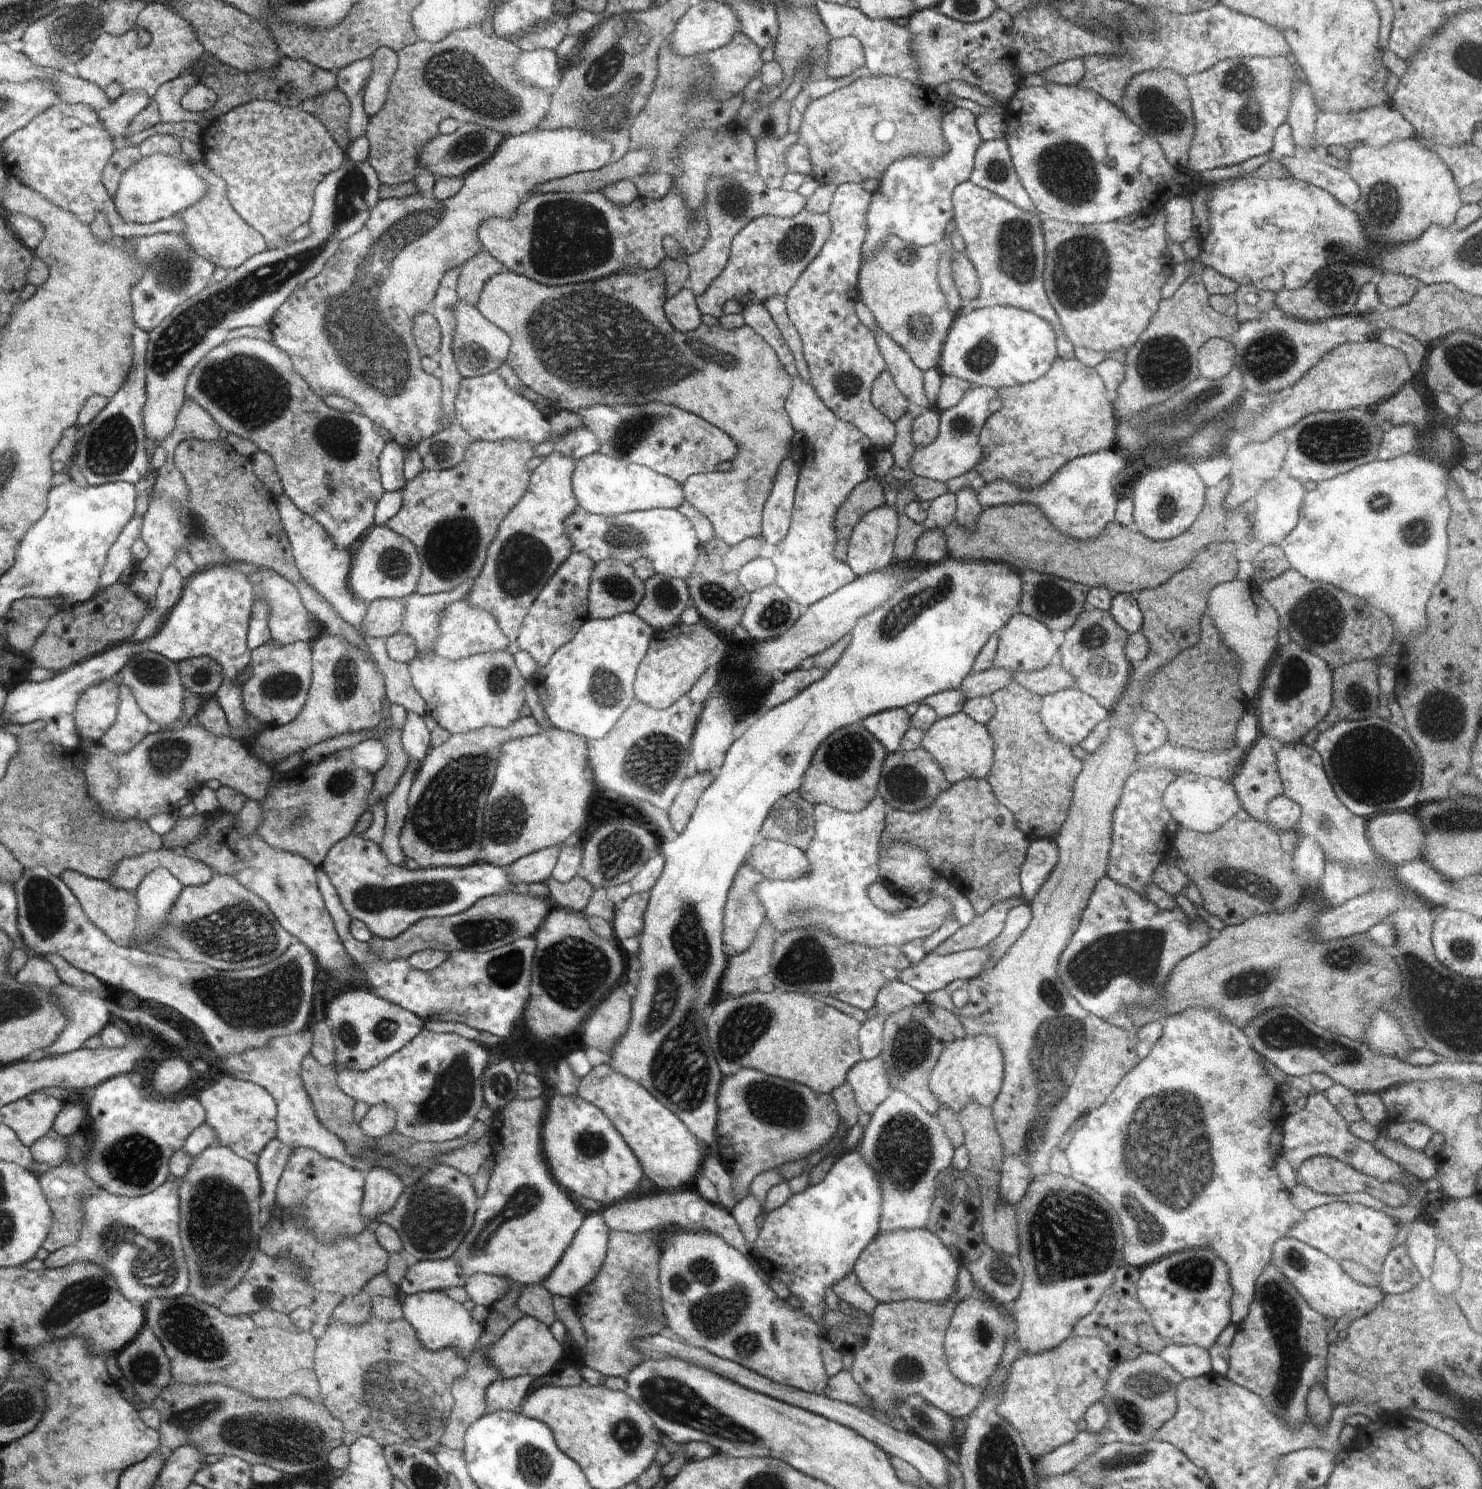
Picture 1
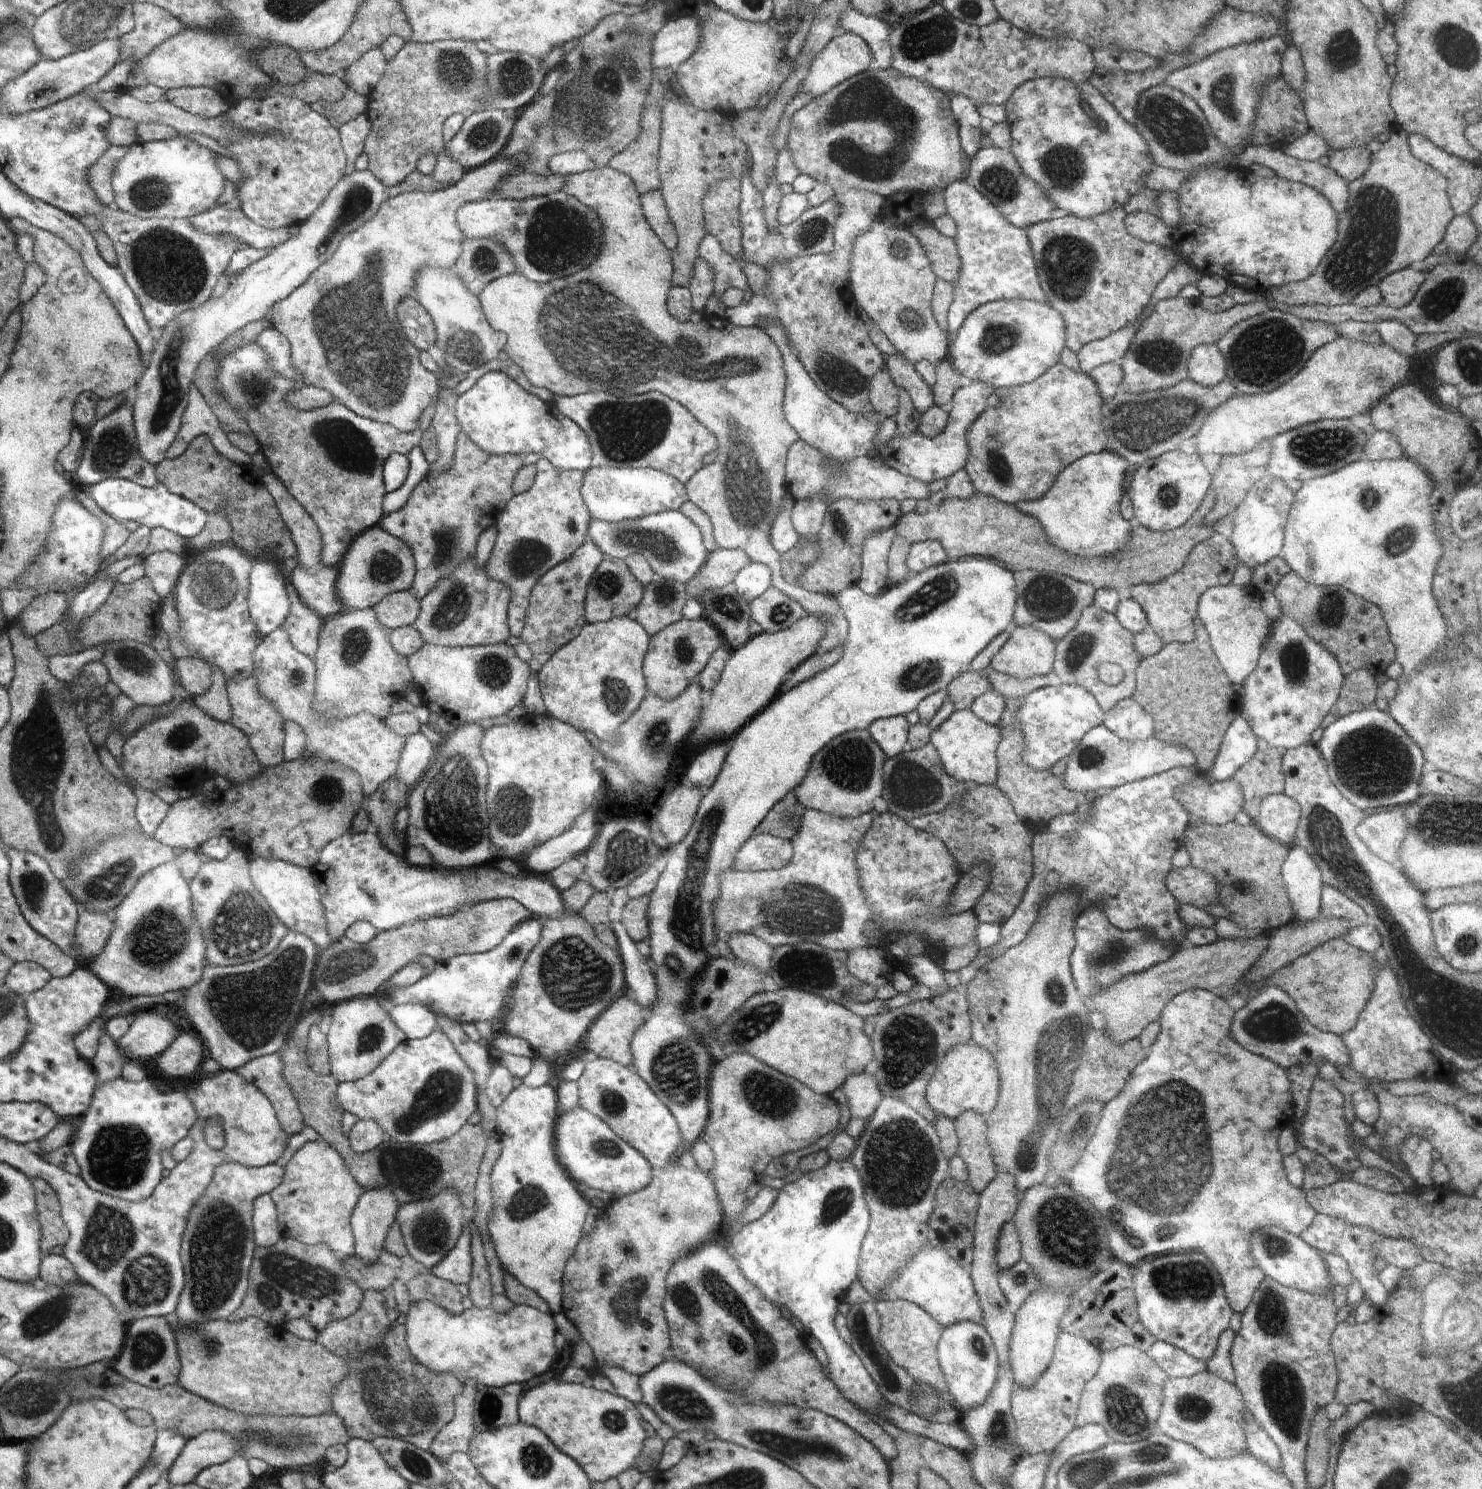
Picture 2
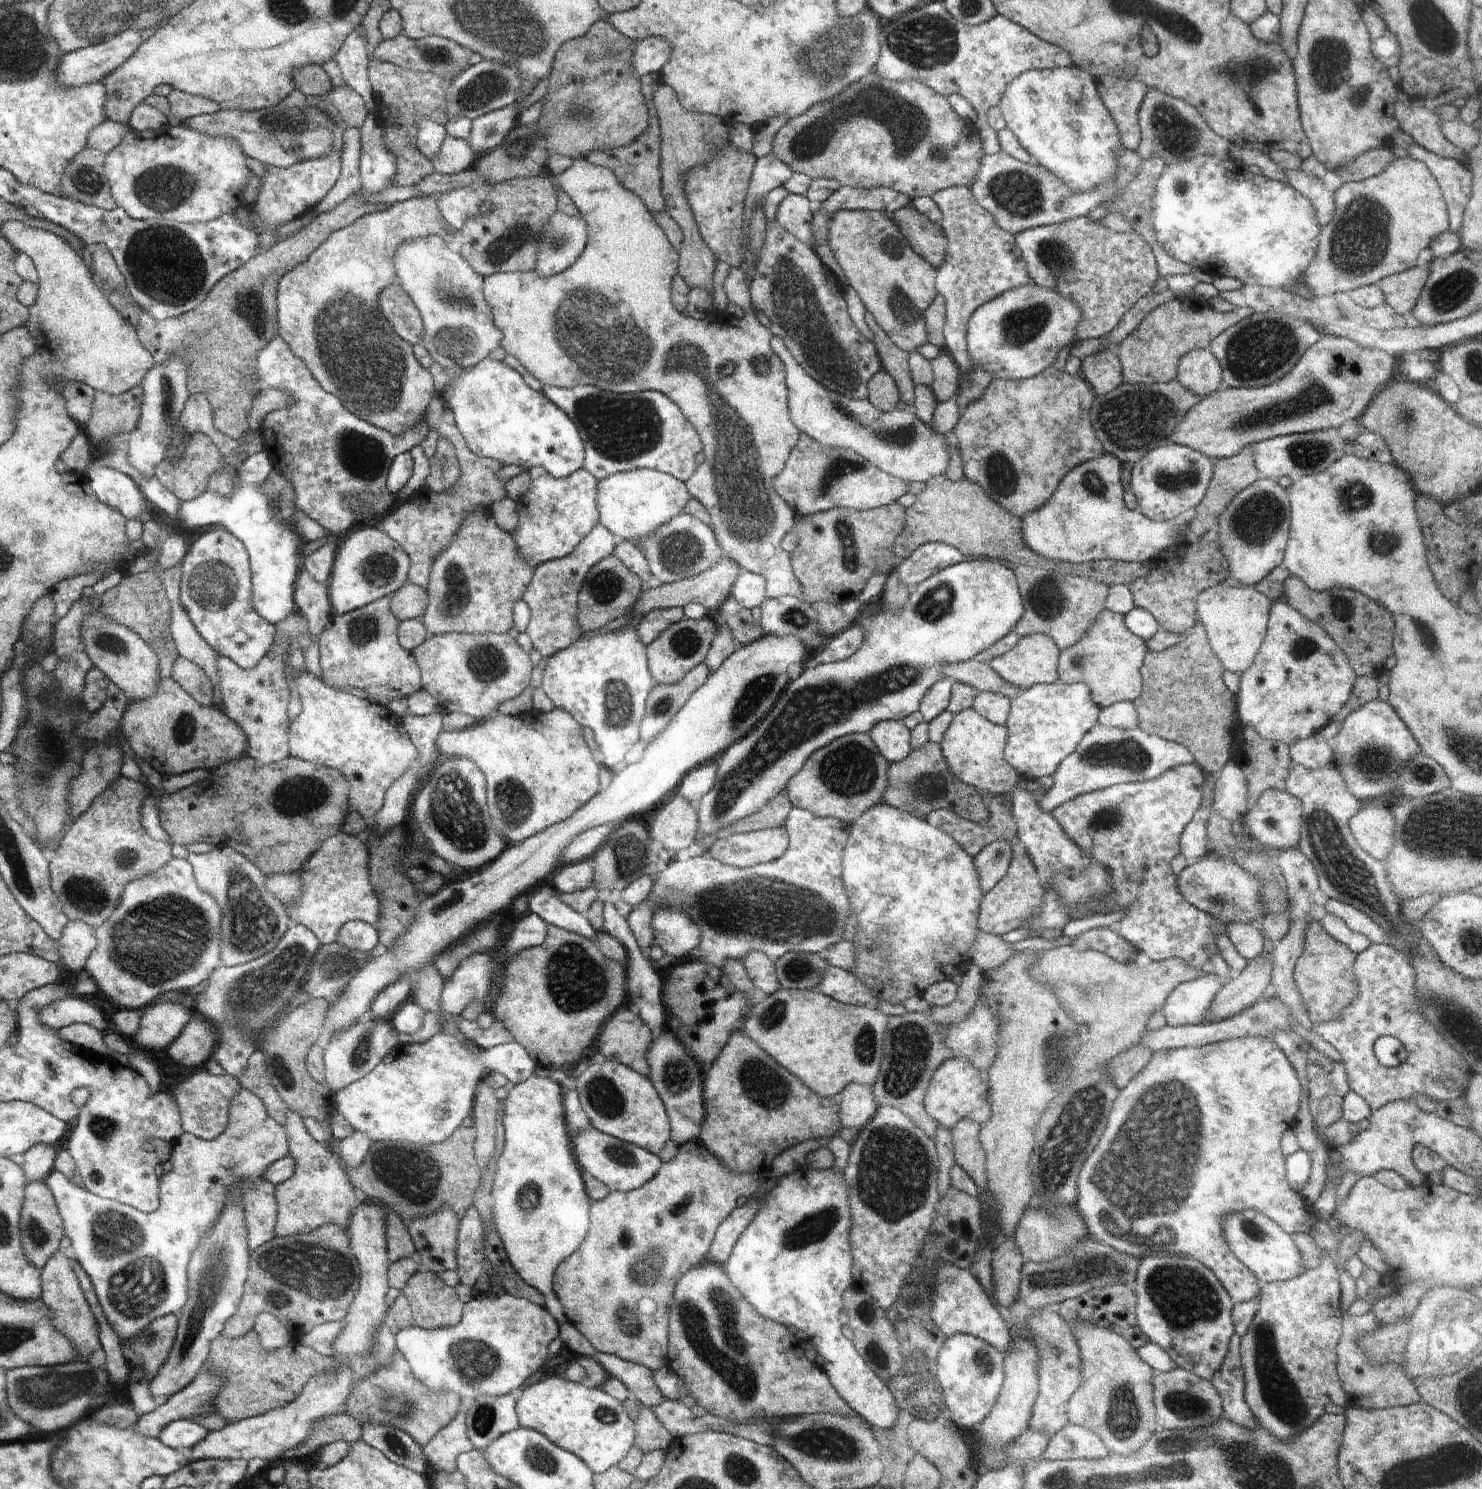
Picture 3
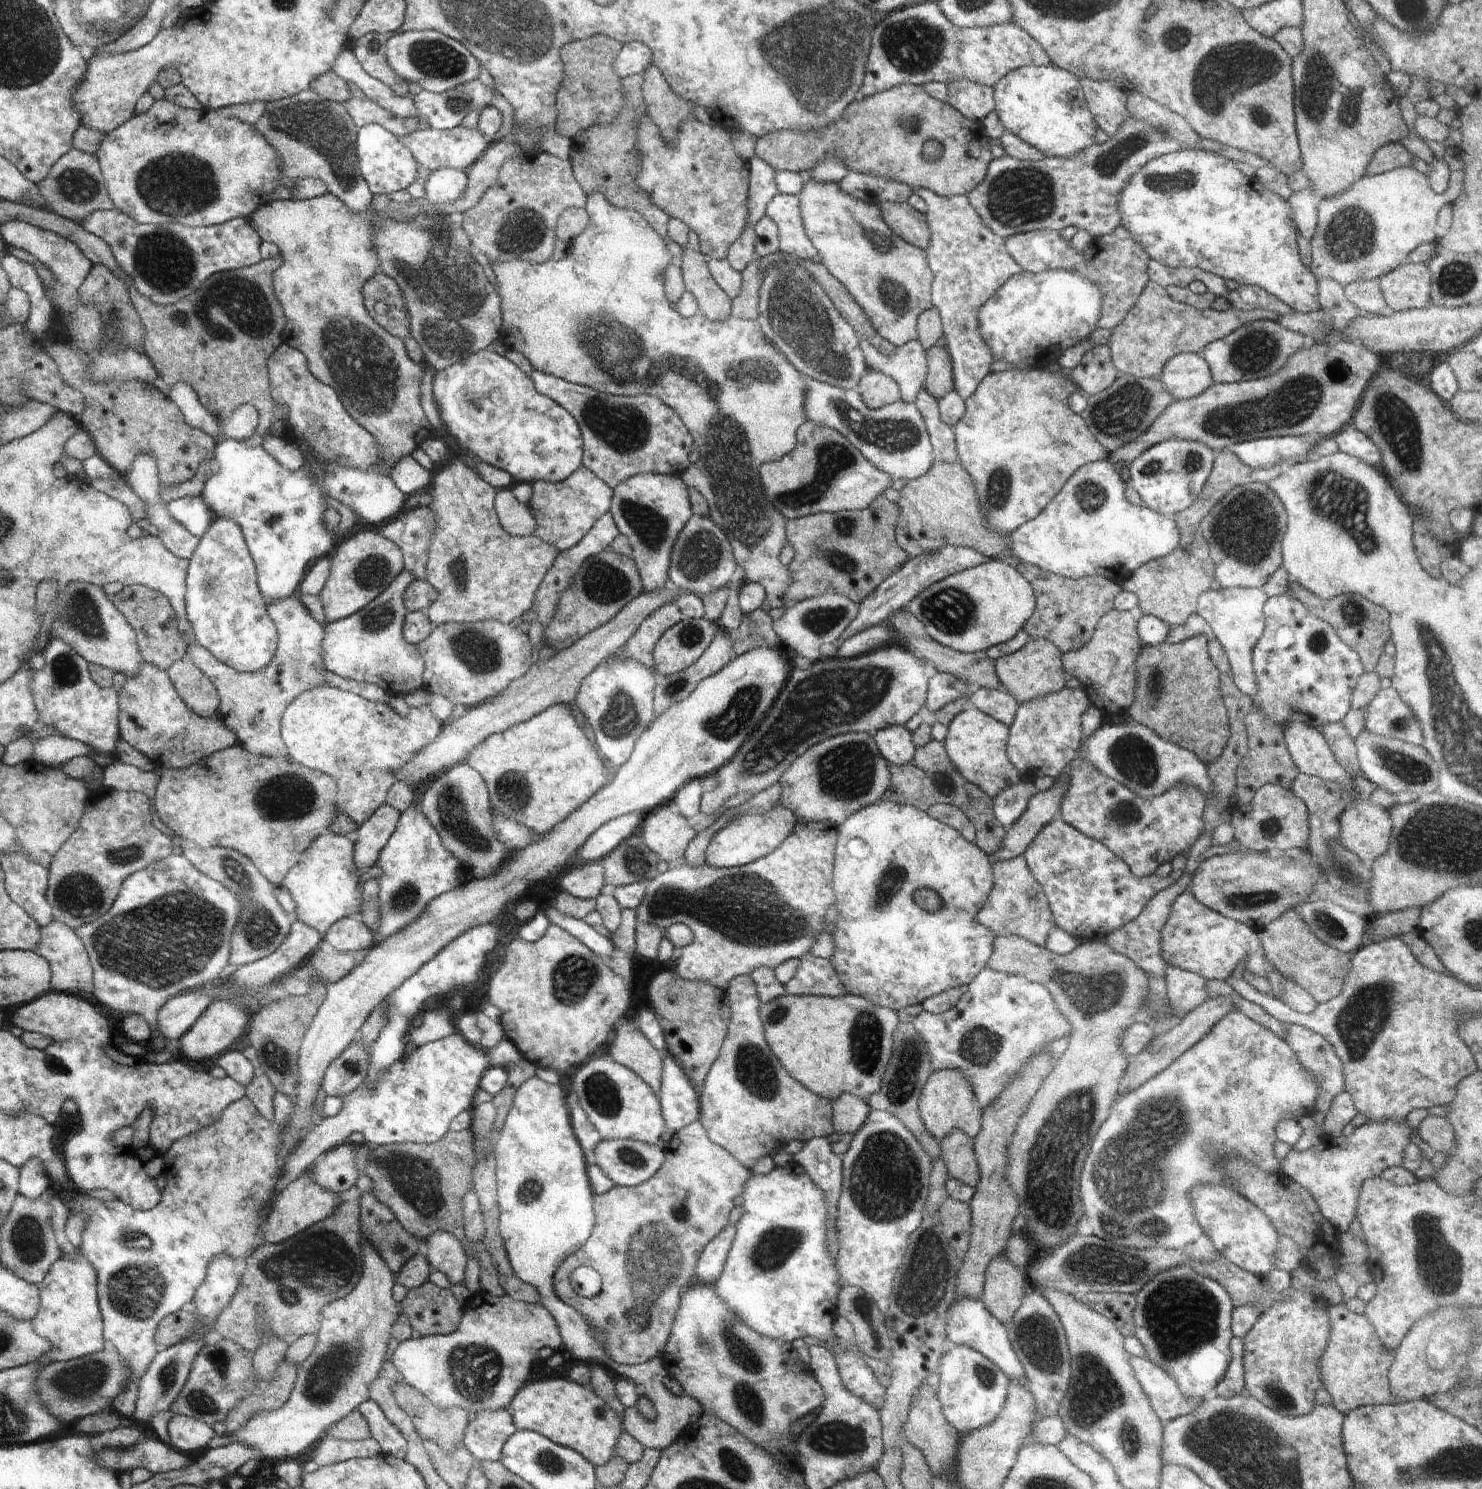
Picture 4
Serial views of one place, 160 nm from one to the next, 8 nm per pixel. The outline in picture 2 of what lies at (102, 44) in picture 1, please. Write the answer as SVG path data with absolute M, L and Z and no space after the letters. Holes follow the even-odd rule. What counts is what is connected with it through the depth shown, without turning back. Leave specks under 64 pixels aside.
M136 2L131 4L131 8L135 27L129 33L118 38L120 40L120 58L118 58L118 63L131 62L133 67L136 62L146 58L158 44L162 44L164 40L176 36L184 25L180 23L178 18L171 16L168 10L159 8L151 3Z

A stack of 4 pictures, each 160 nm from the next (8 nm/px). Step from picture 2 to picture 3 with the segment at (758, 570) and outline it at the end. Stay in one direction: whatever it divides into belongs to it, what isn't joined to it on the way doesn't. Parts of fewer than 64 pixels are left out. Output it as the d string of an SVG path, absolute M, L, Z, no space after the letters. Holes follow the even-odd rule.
M742 572L730 590L730 597L746 609L761 606L767 600L766 580L758 574Z

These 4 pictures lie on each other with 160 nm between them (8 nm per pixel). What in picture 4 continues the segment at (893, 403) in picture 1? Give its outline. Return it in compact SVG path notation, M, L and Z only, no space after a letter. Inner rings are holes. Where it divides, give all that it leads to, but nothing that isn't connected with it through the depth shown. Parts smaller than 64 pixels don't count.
M868 370L854 389L871 409L879 409L901 400L898 383L883 372Z

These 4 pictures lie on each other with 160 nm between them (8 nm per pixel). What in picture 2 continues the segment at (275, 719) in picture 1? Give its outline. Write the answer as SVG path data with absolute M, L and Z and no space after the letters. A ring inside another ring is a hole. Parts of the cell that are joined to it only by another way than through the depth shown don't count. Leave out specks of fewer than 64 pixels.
M276 628L270 632L262 642L254 648L254 674L260 680L258 690L262 694L271 697L276 708L284 714L287 720L294 720L306 734L308 750L310 754L316 754L322 762L336 762L344 768L350 768L356 775L362 790L362 806L370 802L370 796L388 780L395 778L401 760L402 748L406 742L405 734L388 730L382 719L372 714L358 714L350 718L342 718L344 709L338 704L332 704L328 712L318 714L314 704L316 694L315 665L306 654L298 652L288 638L288 632L284 628ZM332 710L332 712L330 712ZM334 712L340 712L340 718L334 716Z

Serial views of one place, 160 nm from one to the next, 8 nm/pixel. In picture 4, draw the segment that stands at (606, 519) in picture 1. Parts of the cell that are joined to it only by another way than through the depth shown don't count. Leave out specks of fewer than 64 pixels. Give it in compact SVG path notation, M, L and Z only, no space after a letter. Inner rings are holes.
M692 515L684 524L669 556L669 582L672 586L700 597L728 585L736 561L724 531L708 516Z

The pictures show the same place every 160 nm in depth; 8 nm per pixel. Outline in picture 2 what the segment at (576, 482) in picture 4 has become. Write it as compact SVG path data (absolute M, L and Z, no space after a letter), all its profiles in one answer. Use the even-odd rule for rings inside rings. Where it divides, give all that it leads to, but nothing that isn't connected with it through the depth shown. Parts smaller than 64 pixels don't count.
M548 460L536 462L536 477L528 492L510 498L498 517L498 534L485 572L496 582L510 588L508 629L511 636L520 638L525 626L530 592L548 572L574 556L574 552L588 540L588 528L592 522L590 510L582 496L585 471L560 472Z

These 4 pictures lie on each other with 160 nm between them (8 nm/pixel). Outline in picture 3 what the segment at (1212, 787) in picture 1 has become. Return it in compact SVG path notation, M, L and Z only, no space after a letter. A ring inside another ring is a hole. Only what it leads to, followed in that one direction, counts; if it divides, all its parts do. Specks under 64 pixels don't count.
M1230 760L1215 783L1212 811L1231 822L1242 819L1247 812L1247 788L1242 770Z

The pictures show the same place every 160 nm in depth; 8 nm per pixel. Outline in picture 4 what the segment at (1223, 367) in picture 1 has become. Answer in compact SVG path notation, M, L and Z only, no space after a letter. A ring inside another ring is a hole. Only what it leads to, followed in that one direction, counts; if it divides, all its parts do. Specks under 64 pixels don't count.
M1178 353L1165 365L1160 380L1174 400L1202 394L1214 382L1206 359L1201 353Z

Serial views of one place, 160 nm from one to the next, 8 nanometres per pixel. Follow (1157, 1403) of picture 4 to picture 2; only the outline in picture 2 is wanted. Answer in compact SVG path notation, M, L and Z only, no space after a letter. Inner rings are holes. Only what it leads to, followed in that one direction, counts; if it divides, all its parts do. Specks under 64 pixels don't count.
M1205 1371L1194 1376L1169 1377L1164 1384L1164 1398L1157 1421L1157 1431L1173 1440L1198 1448L1208 1458L1232 1458L1249 1452L1244 1436L1248 1418L1253 1419L1240 1390L1218 1376Z

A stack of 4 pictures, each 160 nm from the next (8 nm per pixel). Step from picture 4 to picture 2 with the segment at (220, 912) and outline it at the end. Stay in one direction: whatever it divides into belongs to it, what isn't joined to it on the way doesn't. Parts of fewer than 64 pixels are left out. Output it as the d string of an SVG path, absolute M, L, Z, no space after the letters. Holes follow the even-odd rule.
M176 859L144 874L113 911L113 916L111 921L114 928L104 950L86 964L88 970L96 974L110 990L119 990L126 996L158 996L170 991L186 990L200 982L206 966L206 946L202 940L202 928L194 918L189 882L182 876Z

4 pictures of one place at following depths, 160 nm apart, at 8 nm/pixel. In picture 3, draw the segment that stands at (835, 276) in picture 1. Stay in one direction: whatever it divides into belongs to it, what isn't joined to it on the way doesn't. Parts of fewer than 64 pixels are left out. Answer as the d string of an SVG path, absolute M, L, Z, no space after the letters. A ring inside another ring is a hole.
M767 220L765 222L766 228L766 242L764 242L764 246L762 246L762 254L760 254L760 258L758 258L758 266L756 266L756 274L752 279L752 282L749 286L749 294L750 301L752 304L752 309L754 314L762 314L768 318L768 328L771 334L774 336L778 336L780 340L782 340L782 344L786 346L786 350L792 354L794 360L796 360L796 364L806 372L813 380L816 380L818 384L821 386L826 386L828 390L832 390L832 392L838 392L839 394L847 395L848 398L854 398L860 400L860 398L864 398L865 401L868 397L867 394L867 383L870 381L870 378L877 374L879 371L883 371L882 364L880 364L880 359L876 354L876 348L868 340L868 338L864 338L860 332L858 332L858 328L854 326L854 322L850 319L848 314L847 305L844 300L844 296L841 292L842 284L839 283L835 275L820 261L820 258L814 253L812 248L808 248L808 246L804 246L798 238L794 238L790 232L786 232L780 224L778 224L775 220Z

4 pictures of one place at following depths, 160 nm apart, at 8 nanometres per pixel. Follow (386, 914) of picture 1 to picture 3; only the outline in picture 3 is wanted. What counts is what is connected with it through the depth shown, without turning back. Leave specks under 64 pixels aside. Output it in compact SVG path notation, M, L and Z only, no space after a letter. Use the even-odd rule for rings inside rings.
M338 832L326 838L318 852L314 852L300 870L302 898L288 908L294 922L308 928L321 945L336 943L338 930L350 920L363 921L374 929L379 926L380 902L372 888L368 870L368 850L363 836ZM549 883L540 884L524 897L527 898L527 909L529 913L535 913L549 926L554 925L568 932L596 940L598 931L594 930L584 918L569 908L564 902L557 898L558 892Z

